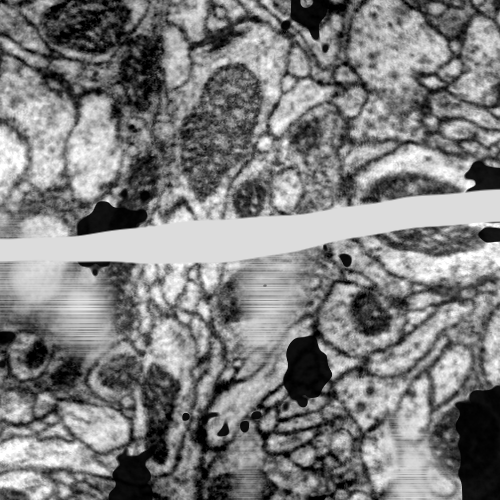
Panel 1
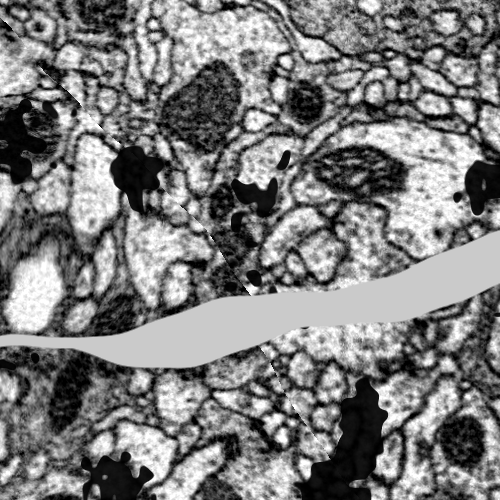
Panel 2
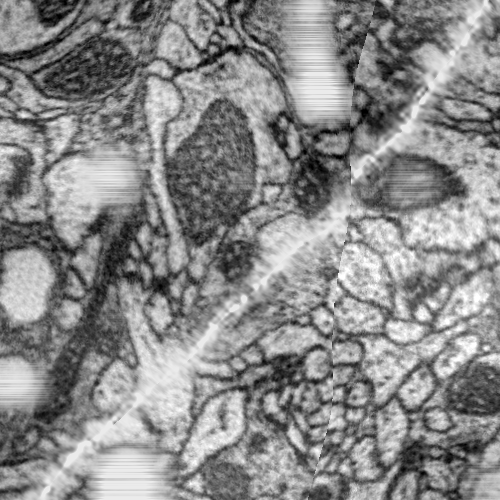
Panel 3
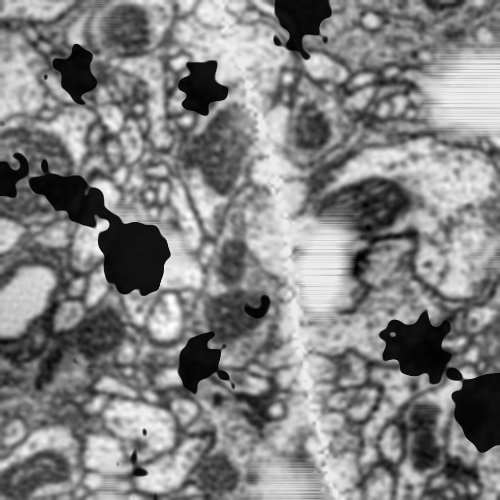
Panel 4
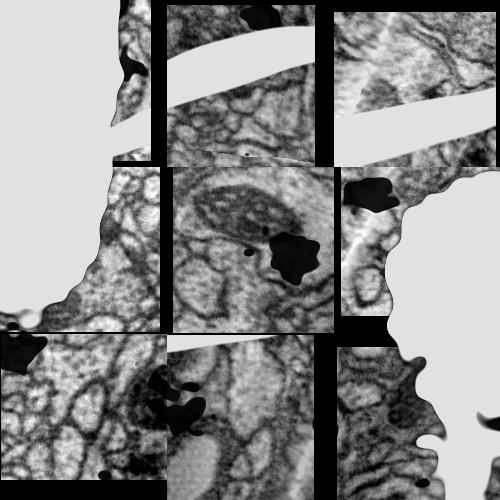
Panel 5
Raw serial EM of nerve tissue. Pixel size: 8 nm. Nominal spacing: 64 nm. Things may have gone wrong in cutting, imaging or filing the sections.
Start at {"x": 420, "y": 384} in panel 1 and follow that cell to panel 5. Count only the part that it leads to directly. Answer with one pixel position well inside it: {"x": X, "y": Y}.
{"x": 88, "y": 409}

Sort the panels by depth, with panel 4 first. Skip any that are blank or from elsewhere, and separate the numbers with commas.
4, 2, 5, 3, 1

